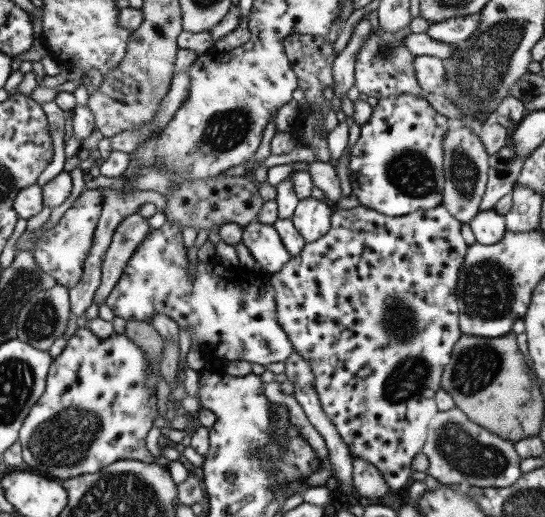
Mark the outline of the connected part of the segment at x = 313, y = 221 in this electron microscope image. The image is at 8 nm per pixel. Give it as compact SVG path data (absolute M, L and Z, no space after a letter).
M309 196L298 200L290 219L305 243L315 242L329 230L333 209L334 206L328 202Z

